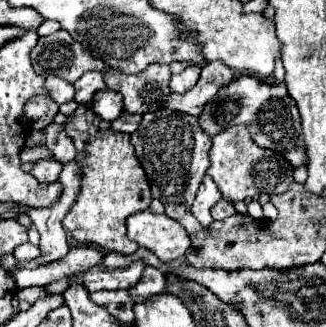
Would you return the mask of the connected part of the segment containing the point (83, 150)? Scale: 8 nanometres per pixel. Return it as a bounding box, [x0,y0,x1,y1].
[63,106,153,254]

